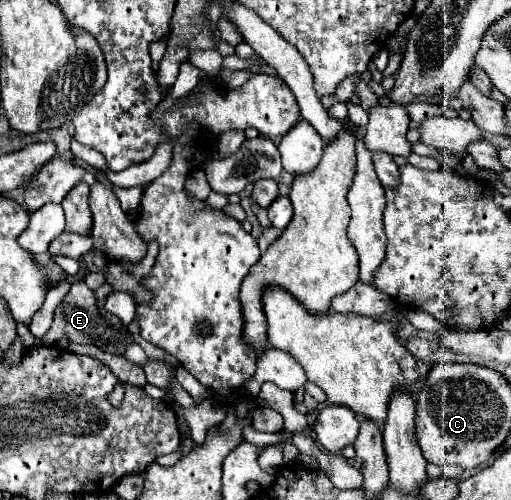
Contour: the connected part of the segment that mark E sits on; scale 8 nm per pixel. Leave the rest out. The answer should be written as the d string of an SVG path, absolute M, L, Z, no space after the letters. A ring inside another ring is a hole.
M77 280L71 284L69 294L65 296L65 300L55 310L53 324L51 324L49 332L43 336L43 342L55 344L63 338L69 342L77 342L77 344L97 346L99 350L109 352L109 354L125 354L127 346L133 344L133 336L131 336L129 328L115 314L111 314L111 312L103 314L103 310L97 308L97 296L91 288L85 286L83 280Z

